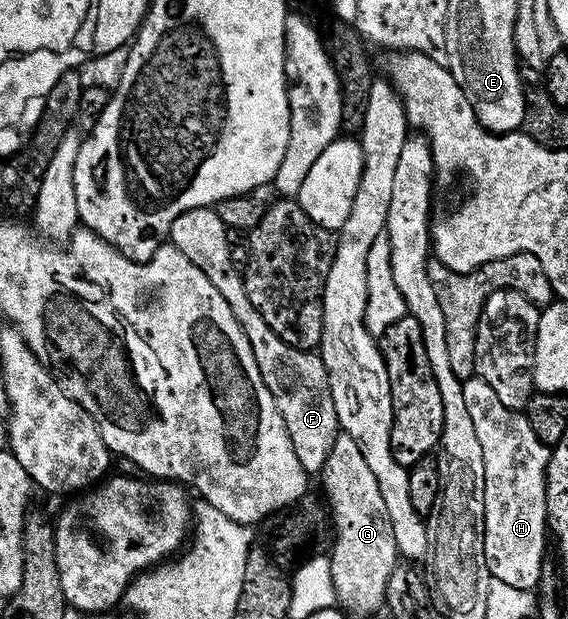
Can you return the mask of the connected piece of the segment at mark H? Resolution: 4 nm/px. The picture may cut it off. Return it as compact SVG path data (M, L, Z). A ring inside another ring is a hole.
M471 376L463 381L462 387L468 413L476 427L476 437L480 440L480 452L484 452L484 552L491 579L512 584L512 588L533 591L542 578L542 561L546 558L546 469L551 447L545 446L536 432L532 432L532 424L528 424L525 413L504 408L496 392L492 392L482 378Z

